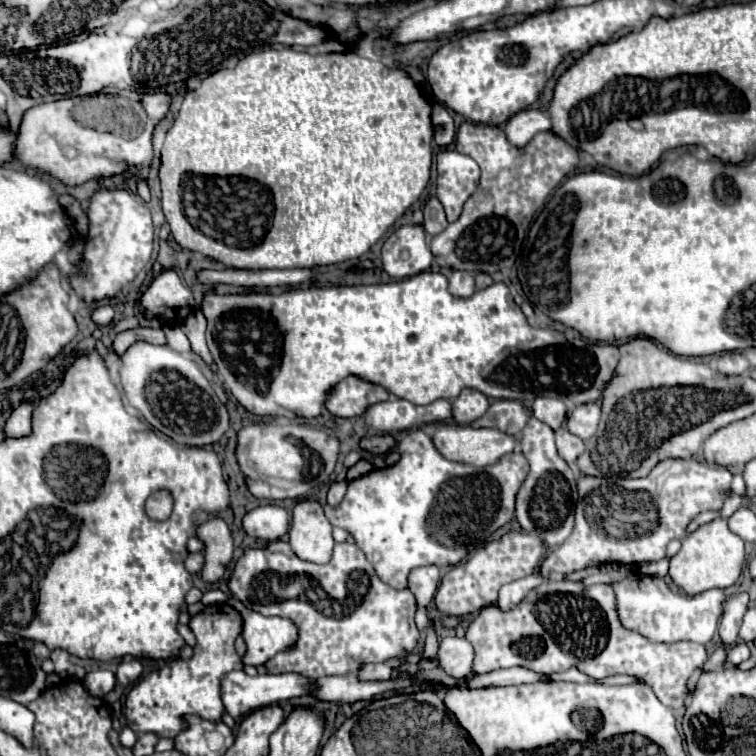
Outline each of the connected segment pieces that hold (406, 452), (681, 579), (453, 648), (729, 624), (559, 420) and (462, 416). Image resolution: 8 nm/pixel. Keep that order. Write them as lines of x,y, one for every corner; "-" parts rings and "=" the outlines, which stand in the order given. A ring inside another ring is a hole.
422,431
406,433
398,443
400,461
386,469
374,469
364,477
348,483
348,491
340,505
324,505
324,513
334,527
346,529
356,545
366,553
366,559
374,565
378,577
394,589
406,587
406,577
414,567
438,565
452,567
458,565
472,549
484,545
488,537
504,527
514,517
514,501
520,485
528,475
528,461
520,451
514,451
498,465
472,467
466,463
448,461
434,447
432,437
=
718,517
710,523
700,525
696,531
684,537
680,551
670,559
668,575
682,591
698,595
708,589
726,589
734,585
742,573
744,561
746,561
744,541
738,535
730,533
726,519
=
444,637
438,649
438,665
456,679
468,679
472,675
474,647
468,639
=
736,593
722,603
720,639
724,645
732,645
738,641
738,631
746,611
748,611
748,593
=
538,397
534,401
532,413
546,425
550,425
554,431
560,429
566,421
566,405
560,399
548,399
548,397
=
462,389
462,393
452,401
452,419
458,425
470,425
488,409
488,397
476,389

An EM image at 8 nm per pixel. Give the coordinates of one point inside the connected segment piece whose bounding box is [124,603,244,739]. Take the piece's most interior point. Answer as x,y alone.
160,703

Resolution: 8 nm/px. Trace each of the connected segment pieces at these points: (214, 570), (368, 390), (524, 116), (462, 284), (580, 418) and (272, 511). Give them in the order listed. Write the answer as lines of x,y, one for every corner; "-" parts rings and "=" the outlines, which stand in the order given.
210,517
206,525
198,527
198,537
204,541
204,569
202,579
206,583
216,583
226,573
228,563
234,557
234,541
228,525
220,517
=
350,375
328,391
326,409
336,417
360,417
366,411
366,405
388,399
390,393
384,387
=
526,109
526,111
520,111
516,113
506,125
504,125
504,131
508,135
508,141
522,147
526,145
536,133
540,131
550,131
552,123
548,119
546,113
542,111
536,111
536,109
=
454,271
450,275
450,293
456,297
470,297
474,291
474,275
470,271
=
586,403
576,407
570,415
568,415
568,423
566,427
570,429
570,433
582,437
582,439
590,439
596,429
598,429
598,421
600,421
600,405
596,403
=
264,505
256,507
244,517
244,531
250,537
276,541
282,535
288,533
290,527
290,515
284,507
278,505

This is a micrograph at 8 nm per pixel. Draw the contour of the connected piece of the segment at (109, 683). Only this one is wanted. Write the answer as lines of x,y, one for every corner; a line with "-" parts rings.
94,669
86,675
84,685
86,689
90,689
90,693
94,693
94,697
104,697
114,689
116,675
108,669

